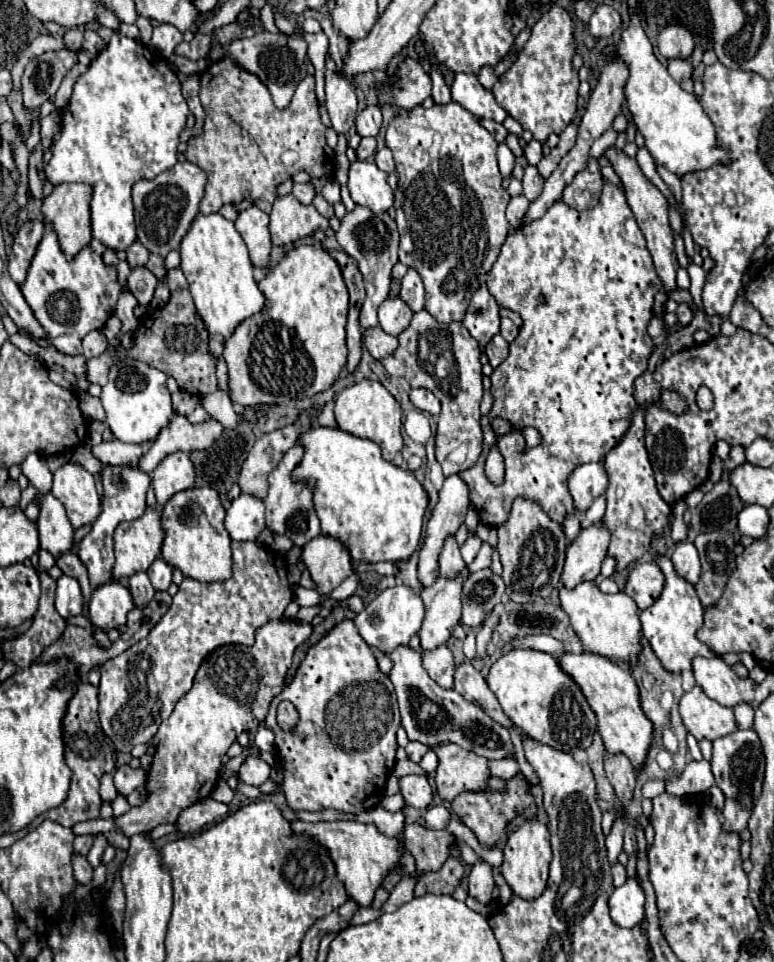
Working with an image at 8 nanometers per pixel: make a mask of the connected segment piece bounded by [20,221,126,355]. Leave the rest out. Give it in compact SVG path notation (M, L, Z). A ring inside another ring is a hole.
M44 221L44 234L36 255L30 263L28 277L20 285L20 291L26 299L26 303L32 307L36 319L40 325L48 331L50 343L66 353L66 355L80 355L82 337L90 333L92 329L102 329L112 311L116 309L118 297L126 291L126 287L118 281L118 271L114 265L106 265L98 253L92 251L92 247L84 247L78 255L72 259L66 259L66 255L60 249L56 231L50 221ZM76 291L82 291L82 307Z

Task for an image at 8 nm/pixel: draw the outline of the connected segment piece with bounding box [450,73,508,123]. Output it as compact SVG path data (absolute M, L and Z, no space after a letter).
M456 73L450 91L452 91L452 101L460 103L464 109L468 109L476 117L493 119L496 123L504 123L508 117L508 113L496 103L492 91L486 91L478 83L476 75Z

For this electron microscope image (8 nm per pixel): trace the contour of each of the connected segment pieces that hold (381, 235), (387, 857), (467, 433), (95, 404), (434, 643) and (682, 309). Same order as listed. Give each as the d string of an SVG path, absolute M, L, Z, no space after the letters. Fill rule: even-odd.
M354 207L352 211L348 211L340 219L340 229L336 233L336 239L338 239L340 247L356 261L358 271L364 277L366 301L364 301L362 311L360 311L360 327L362 329L374 327L374 325L378 325L376 311L382 305L382 301L386 301L386 297L390 293L392 267L398 263L400 235L398 235L398 229L396 229L396 221L388 213L380 213L380 215L372 215L366 223L358 225L358 207Z
M292 821L294 833L310 833L316 841L322 841L330 849L330 857L334 857L338 879L344 883L348 897L356 901L358 907L370 907L376 889L382 885L384 877L392 871L398 871L402 867L402 837L388 837L382 831L378 831L376 825L356 823L356 821L320 821L320 823L304 823L304 821Z
M426 309L412 317L408 329L398 335L398 349L394 355L404 359L412 373L406 373L406 381L410 387L424 387L432 391L440 403L442 413L438 419L436 433L436 459L442 465L444 477L466 471L476 465L482 453L482 431L480 431L480 401L482 401L482 365L480 365L480 345L472 339L468 329L460 321L440 323ZM458 445L466 445L466 461L450 463L446 455L454 451Z
M80 393L78 399L80 399L80 411L86 421L104 421L106 419L104 407L98 397L90 397L88 393Z
M464 567L454 579L438 577L432 587L420 593L426 605L424 623L420 629L422 649L434 649L450 639L452 629L462 617L462 587L468 577L470 571Z
M680 303L678 305L678 311L676 311L676 315L678 315L678 321L682 323L682 325L688 325L692 319L694 319L694 309L690 307L690 303Z

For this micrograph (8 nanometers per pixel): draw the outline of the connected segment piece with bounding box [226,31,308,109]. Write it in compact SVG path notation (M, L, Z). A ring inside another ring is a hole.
M262 31L250 39L242 39L242 41L232 43L232 55L226 55L226 57L232 57L232 61L240 69L254 73L268 87L268 91L274 99L274 105L278 109L286 109L292 101L296 85L308 75L308 67L306 67L308 55L306 53L308 53L308 43L304 37Z

